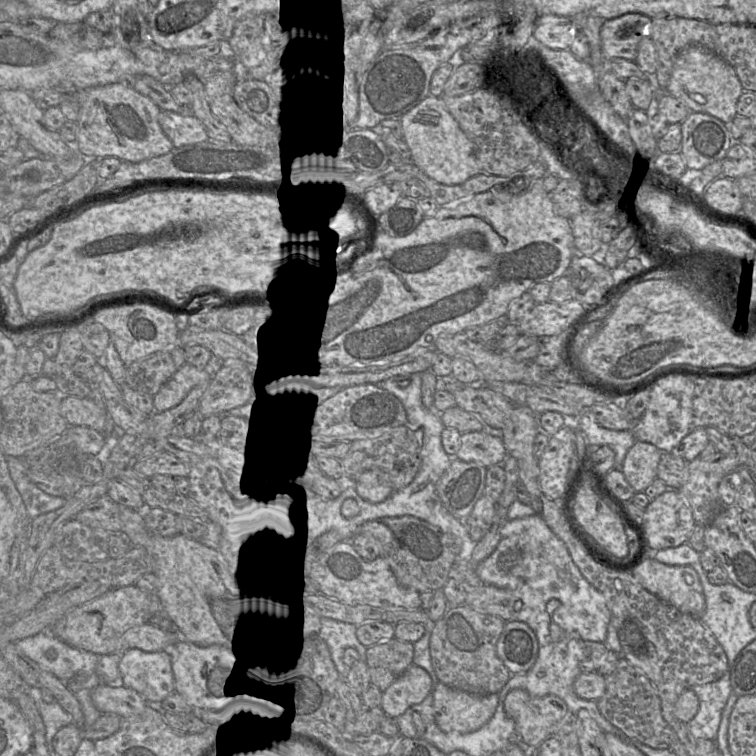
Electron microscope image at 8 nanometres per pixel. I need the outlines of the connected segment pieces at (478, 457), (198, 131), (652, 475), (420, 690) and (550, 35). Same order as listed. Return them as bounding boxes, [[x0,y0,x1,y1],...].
[[455,431,508,467],[159,110,208,147],[620,440,662,492],[380,664,432,719],[533,14,577,50]]

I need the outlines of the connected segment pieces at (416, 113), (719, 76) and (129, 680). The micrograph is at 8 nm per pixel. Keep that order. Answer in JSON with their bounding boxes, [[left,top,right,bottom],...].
[[400,97,481,186],[665,44,744,123],[120,649,175,704]]

